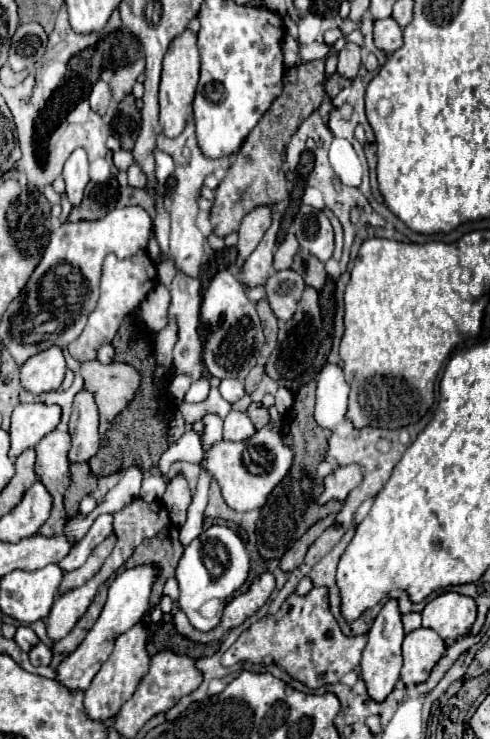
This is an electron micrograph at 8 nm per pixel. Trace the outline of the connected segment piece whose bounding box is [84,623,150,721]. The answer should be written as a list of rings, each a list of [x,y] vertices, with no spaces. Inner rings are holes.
[[[136,623],[132,629],[128,629],[116,639],[112,655],[92,679],[92,685],[88,687],[86,697],[84,697],[84,707],[86,707],[88,717],[98,719],[98,721],[108,721],[110,717],[114,717],[120,711],[120,707],[136,691],[140,679],[148,671],[148,663],[150,663],[150,655],[146,651],[146,629],[144,629],[144,623]]]

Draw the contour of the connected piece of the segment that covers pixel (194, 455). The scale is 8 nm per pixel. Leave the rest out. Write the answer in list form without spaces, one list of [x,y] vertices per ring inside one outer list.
[[[188,425],[186,427],[186,433],[182,435],[182,439],[178,439],[178,443],[172,443],[168,447],[168,451],[160,457],[160,465],[158,469],[162,471],[162,479],[166,479],[166,473],[168,473],[168,467],[174,463],[174,461],[190,461],[190,463],[200,463],[202,461],[202,447],[200,447],[200,439],[198,435],[194,433],[194,429]]]

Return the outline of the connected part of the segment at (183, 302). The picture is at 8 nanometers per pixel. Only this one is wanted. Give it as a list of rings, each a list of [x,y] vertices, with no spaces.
[[[178,273],[170,283],[170,293],[172,293],[170,315],[178,319],[178,343],[174,347],[174,367],[176,367],[176,373],[190,373],[192,379],[198,379],[202,377],[202,371],[204,371],[202,335],[200,335],[200,299],[202,299],[200,281]]]

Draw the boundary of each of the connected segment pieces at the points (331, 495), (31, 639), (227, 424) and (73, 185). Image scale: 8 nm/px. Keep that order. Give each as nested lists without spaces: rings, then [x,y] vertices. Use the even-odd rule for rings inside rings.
[[[346,465],[346,467],[336,467],[326,479],[326,487],[324,493],[320,495],[318,503],[326,503],[330,499],[338,499],[344,501],[348,497],[348,493],[358,487],[358,483],[362,481],[362,467],[360,465]]]
[[[22,625],[22,627],[18,627],[18,631],[16,631],[16,637],[14,637],[14,641],[20,645],[20,649],[22,651],[30,651],[34,645],[38,645],[40,643],[40,639],[38,639],[38,635],[30,629],[30,627],[26,627],[26,625]]]
[[[230,411],[224,419],[224,441],[246,441],[256,433],[250,417],[240,411]]]
[[[76,149],[70,159],[64,165],[64,183],[66,183],[66,197],[72,203],[72,207],[78,207],[78,203],[82,201],[82,193],[86,183],[90,181],[88,177],[88,159],[86,159],[86,151],[84,149]]]

